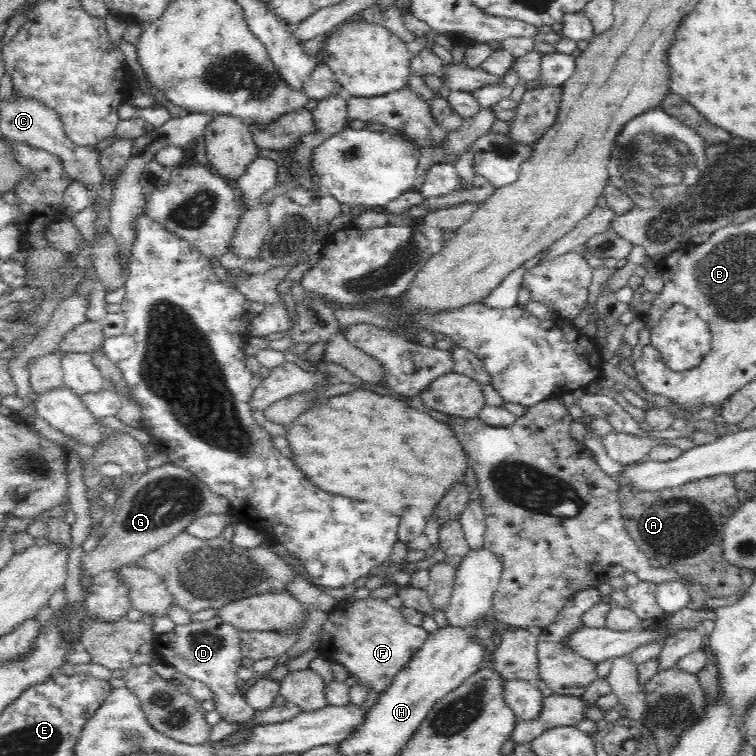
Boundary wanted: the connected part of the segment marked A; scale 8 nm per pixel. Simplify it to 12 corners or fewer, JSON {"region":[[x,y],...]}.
{"region":[[732,475],[674,488],[619,485],[620,512],[648,558],[743,596],[755,573],[722,558],[743,498]]}

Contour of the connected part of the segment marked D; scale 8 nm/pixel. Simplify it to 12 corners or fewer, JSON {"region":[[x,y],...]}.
{"region":[[216,616],[151,643],[156,663],[214,693],[222,720],[255,710],[238,691],[240,630]]}

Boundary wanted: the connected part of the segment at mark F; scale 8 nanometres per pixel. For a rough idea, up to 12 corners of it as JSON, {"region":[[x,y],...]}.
{"region":[[351,600],[319,651],[379,695],[430,634],[386,600]]}

